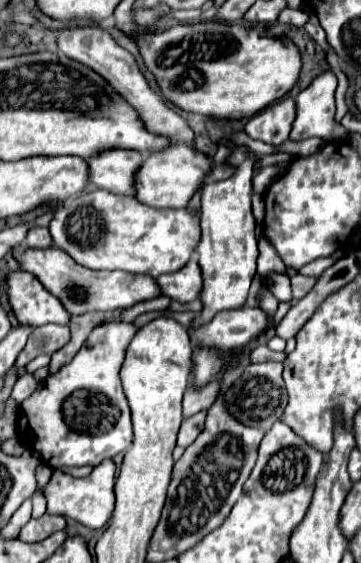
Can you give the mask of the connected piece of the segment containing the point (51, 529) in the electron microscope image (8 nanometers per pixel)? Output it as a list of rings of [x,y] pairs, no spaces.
[[[44,513],[40,519],[30,519],[22,531],[20,531],[20,541],[26,543],[36,543],[36,541],[44,541],[46,537],[50,537],[56,531],[62,531],[66,527],[64,517],[60,515],[50,515]]]

